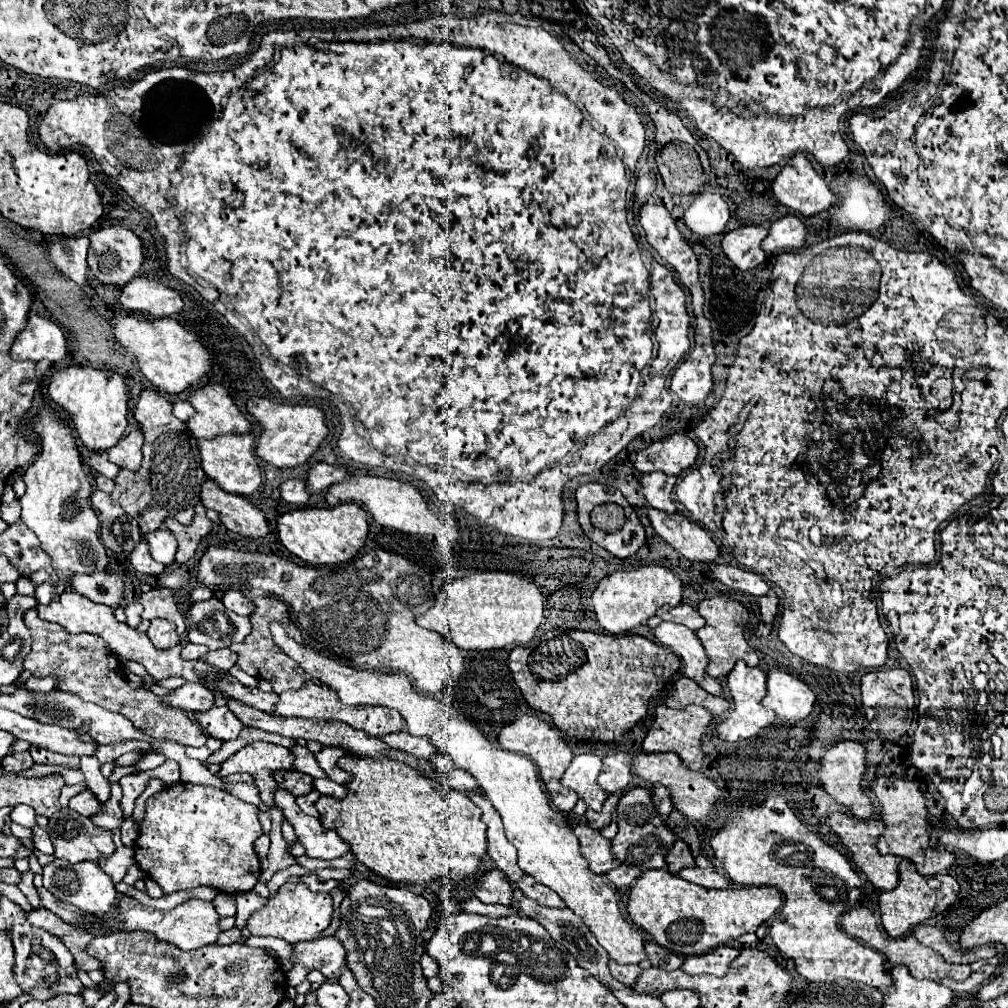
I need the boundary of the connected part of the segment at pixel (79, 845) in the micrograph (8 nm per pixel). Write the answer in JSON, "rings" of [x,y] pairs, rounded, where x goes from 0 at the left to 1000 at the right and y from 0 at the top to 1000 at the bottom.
{"rings":[[[68,801],[49,813],[47,826],[55,840],[55,850],[68,856],[96,854],[100,848],[110,848],[114,844],[108,824],[96,822],[88,811]]]}

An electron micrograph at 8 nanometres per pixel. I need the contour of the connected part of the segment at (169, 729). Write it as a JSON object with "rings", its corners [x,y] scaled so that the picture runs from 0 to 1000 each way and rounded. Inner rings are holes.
{"rings":[[[29,604],[23,616],[31,626],[31,642],[33,642],[31,648],[25,652],[23,664],[31,666],[35,672],[55,670],[61,676],[57,684],[74,688],[82,695],[90,695],[102,703],[120,707],[150,733],[168,733],[184,741],[203,739],[205,731],[201,723],[197,723],[197,719],[191,713],[188,713],[184,705],[164,701],[160,693],[150,686],[146,686],[144,682],[138,684],[128,682],[128,678],[122,672],[122,664],[116,650],[110,644],[106,644],[100,632],[94,632],[90,628],[70,630],[59,618],[47,618],[39,614],[37,604]]]}

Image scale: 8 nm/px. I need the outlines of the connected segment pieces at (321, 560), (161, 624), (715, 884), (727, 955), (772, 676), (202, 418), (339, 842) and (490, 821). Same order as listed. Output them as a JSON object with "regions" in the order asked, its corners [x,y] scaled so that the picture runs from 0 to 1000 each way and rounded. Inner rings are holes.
{"regions":[[[[340,499],[334,503],[305,503],[305,505],[293,505],[275,515],[275,529],[277,537],[283,541],[283,545],[303,559],[309,561],[334,561],[348,557],[356,545],[360,543],[366,521],[362,507],[352,499]]],[[[162,614],[150,616],[146,632],[150,634],[150,638],[156,644],[168,644],[178,638],[178,630],[174,626],[174,620],[170,620],[170,616],[162,616]]],[[[693,860],[676,862],[674,870],[684,874],[684,876],[701,880],[701,882],[721,882],[723,880],[723,874],[717,868],[713,868],[707,860],[701,860],[701,862],[693,862]]],[[[715,938],[703,945],[697,947],[688,947],[686,951],[680,951],[678,963],[684,967],[697,967],[697,965],[707,965],[717,969],[725,957],[725,953],[733,947],[733,941]]],[[[761,666],[761,689],[757,699],[767,703],[775,713],[799,713],[809,699],[807,686],[791,672],[775,666]]],[[[205,380],[191,386],[186,394],[191,402],[193,412],[186,416],[186,426],[191,434],[211,436],[221,430],[247,430],[251,422],[241,414],[221,382]]],[[[275,783],[273,785],[273,799],[281,805],[281,809],[291,818],[295,834],[303,840],[305,850],[334,852],[346,844],[346,838],[332,824],[322,822],[320,818],[316,818],[316,814],[313,811],[303,809],[297,803],[297,799],[293,797],[293,791],[289,787]]],[[[463,787],[465,793],[477,803],[477,814],[483,818],[483,848],[489,852],[493,862],[497,862],[507,874],[519,870],[519,864],[513,858],[513,842],[503,834],[495,807],[483,795],[479,787]]]]}

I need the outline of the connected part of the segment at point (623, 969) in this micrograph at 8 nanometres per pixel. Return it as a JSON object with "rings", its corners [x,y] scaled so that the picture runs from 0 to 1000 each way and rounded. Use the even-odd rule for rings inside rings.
{"rings":[[[604,953],[604,961],[606,961],[606,967],[610,971],[614,971],[616,975],[620,975],[622,979],[628,979],[630,969],[634,969],[634,965],[636,965],[634,957],[614,957],[610,953]]]}

